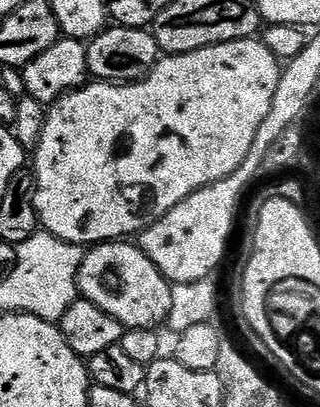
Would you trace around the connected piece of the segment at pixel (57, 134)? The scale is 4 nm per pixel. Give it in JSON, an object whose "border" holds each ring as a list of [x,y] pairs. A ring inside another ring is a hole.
{"border":[[[248,39],[210,45],[188,53],[164,56],[151,68],[149,76],[142,77],[141,80],[128,85],[114,85],[108,81],[92,80],[83,88],[67,93],[60,101],[55,102],[47,109],[47,118],[39,146],[33,150],[33,157],[35,157],[35,169],[33,168],[35,210],[39,216],[40,226],[46,232],[57,235],[57,239],[65,239],[65,243],[84,247],[94,247],[105,241],[127,239],[132,235],[142,233],[150,225],[160,221],[165,214],[173,211],[173,207],[177,207],[177,203],[181,203],[198,189],[204,189],[206,185],[212,185],[233,175],[233,171],[237,171],[237,167],[241,167],[241,163],[245,163],[245,159],[253,147],[253,139],[257,139],[257,131],[261,128],[261,122],[265,119],[265,115],[269,115],[269,107],[273,107],[273,95],[277,95],[280,72],[281,62],[273,55],[273,51],[269,51],[269,47],[265,47],[262,40]]]}

